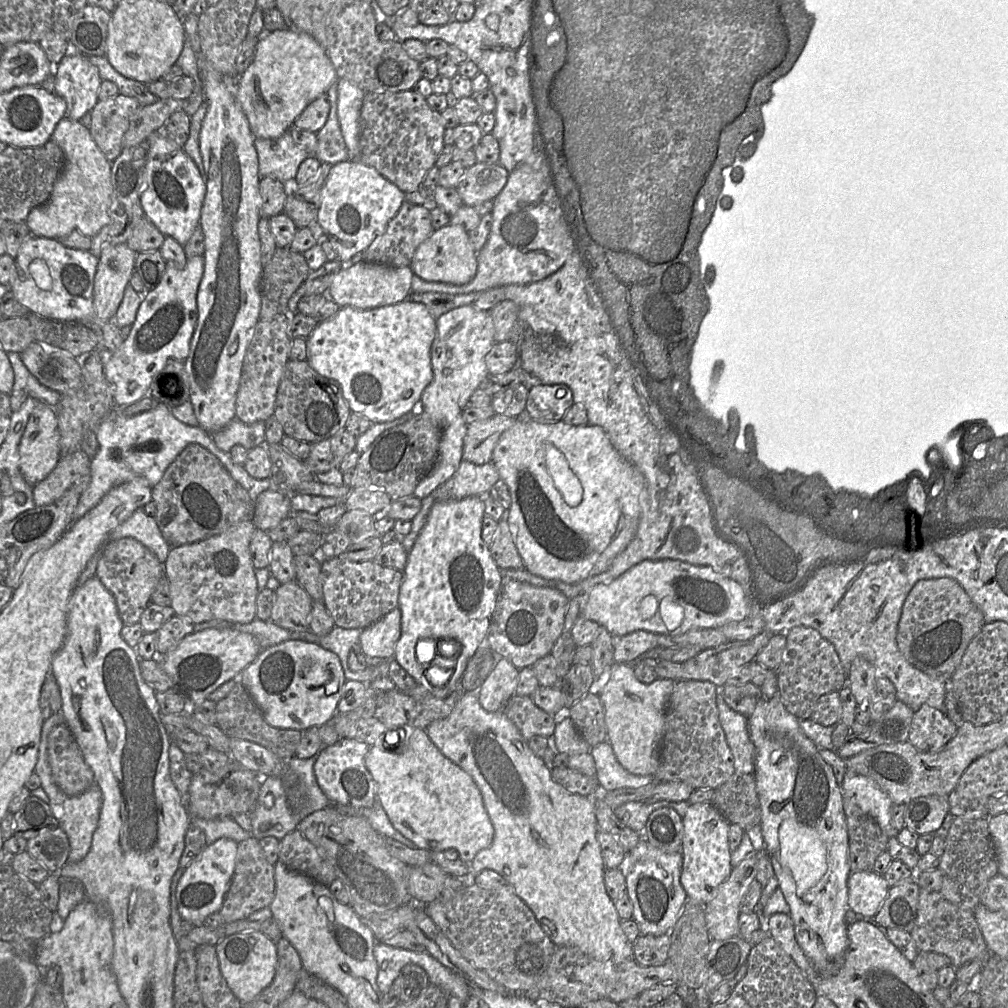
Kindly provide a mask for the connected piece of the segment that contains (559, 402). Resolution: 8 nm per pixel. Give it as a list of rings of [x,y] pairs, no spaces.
[[[536,385],[529,389],[526,414],[539,422],[558,422],[573,404],[572,391],[567,385]]]

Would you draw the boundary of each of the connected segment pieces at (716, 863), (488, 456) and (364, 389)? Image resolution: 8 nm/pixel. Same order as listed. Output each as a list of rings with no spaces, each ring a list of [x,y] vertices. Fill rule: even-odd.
[[[712,802],[690,803],[683,817],[683,866],[681,885],[688,898],[707,904],[716,896],[718,887],[732,871],[729,848],[730,823]]]
[[[494,414],[489,419],[468,424],[463,444],[463,460],[476,465],[492,462],[493,450],[498,440],[515,421],[515,417]]]
[[[410,300],[368,310],[342,307],[333,317],[318,323],[308,337],[306,361],[321,376],[341,386],[351,412],[363,415],[372,423],[393,421],[412,410],[433,380],[431,347],[436,329],[436,319],[428,308]]]

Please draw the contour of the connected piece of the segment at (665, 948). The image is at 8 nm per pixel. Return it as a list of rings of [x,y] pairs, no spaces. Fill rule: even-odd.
[[[671,931],[662,935],[640,935],[633,943],[634,959],[642,966],[659,966],[668,960]]]

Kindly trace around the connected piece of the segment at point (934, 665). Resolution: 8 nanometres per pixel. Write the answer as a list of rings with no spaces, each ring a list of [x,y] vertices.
[[[919,580],[902,607],[897,630],[898,648],[913,667],[932,678],[950,681],[968,645],[985,624],[983,613],[956,580]]]

